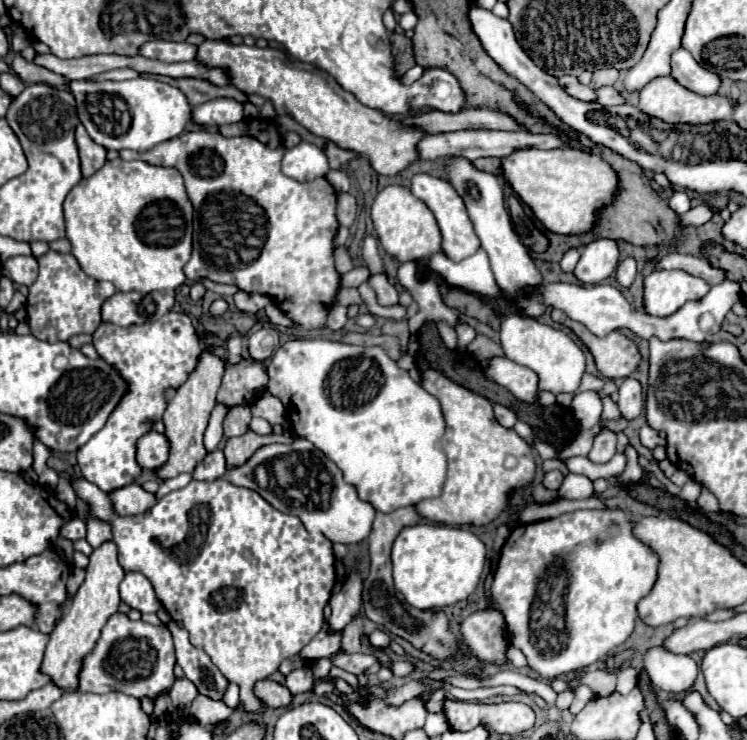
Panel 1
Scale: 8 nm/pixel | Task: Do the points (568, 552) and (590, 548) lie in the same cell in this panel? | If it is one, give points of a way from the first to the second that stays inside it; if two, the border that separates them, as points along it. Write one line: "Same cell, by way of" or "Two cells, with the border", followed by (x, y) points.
Same cell, by way of (579, 554)

